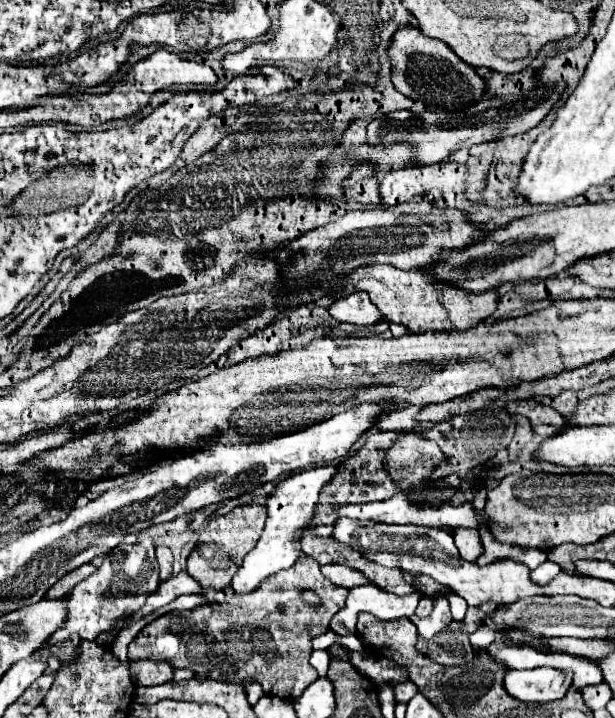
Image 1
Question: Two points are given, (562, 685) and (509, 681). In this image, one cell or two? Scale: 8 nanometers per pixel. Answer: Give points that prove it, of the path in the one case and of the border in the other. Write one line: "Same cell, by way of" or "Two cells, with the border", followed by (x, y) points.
Same cell, by way of (543, 697)

